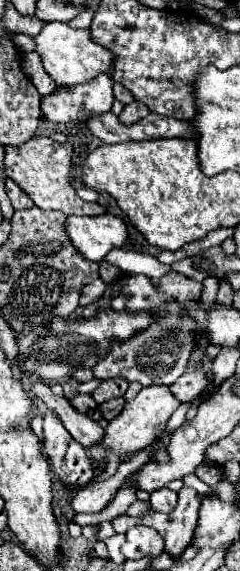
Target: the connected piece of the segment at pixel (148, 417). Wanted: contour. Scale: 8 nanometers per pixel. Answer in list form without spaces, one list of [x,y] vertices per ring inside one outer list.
[[[162,385],[142,387],[142,391],[132,401],[126,401],[120,415],[110,421],[110,425],[106,427],[104,441],[98,447],[92,447],[88,451],[88,457],[94,463],[102,463],[102,461],[106,461],[108,449],[112,449],[118,457],[124,453],[134,453],[134,451],[144,449],[146,445],[150,445],[156,437],[160,437],[164,433],[166,423],[172,417],[172,413],[178,409],[178,405],[180,405],[180,401],[176,401],[176,397],[172,397],[170,387],[162,387]]]

